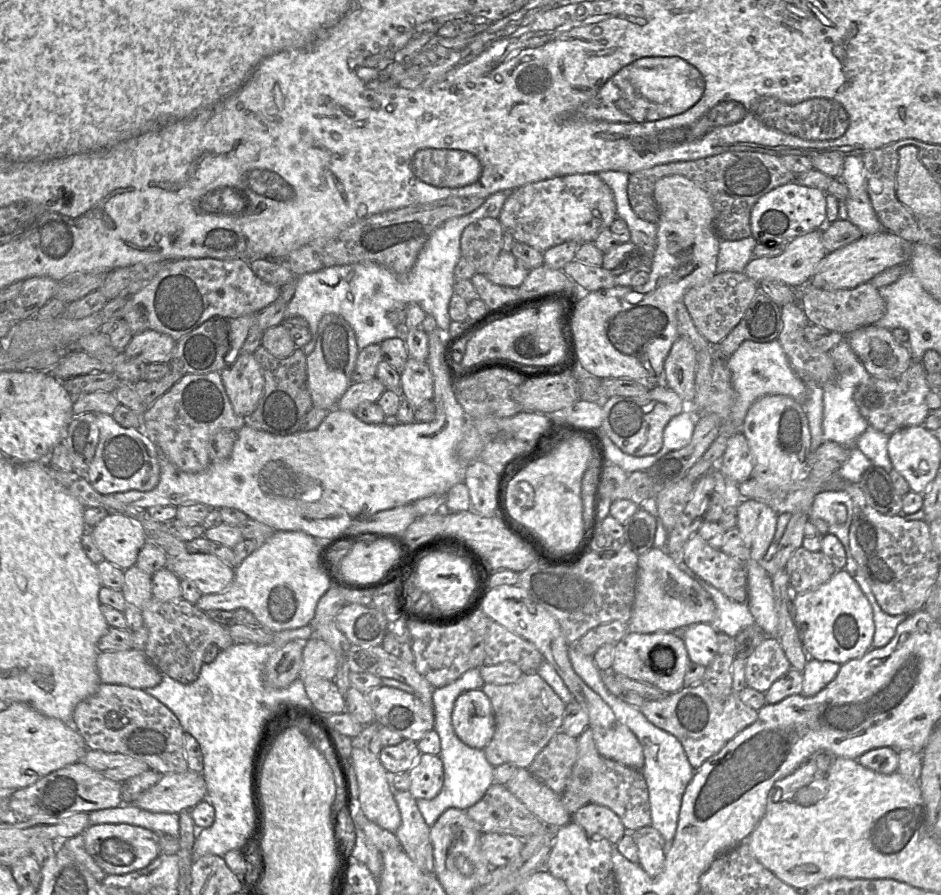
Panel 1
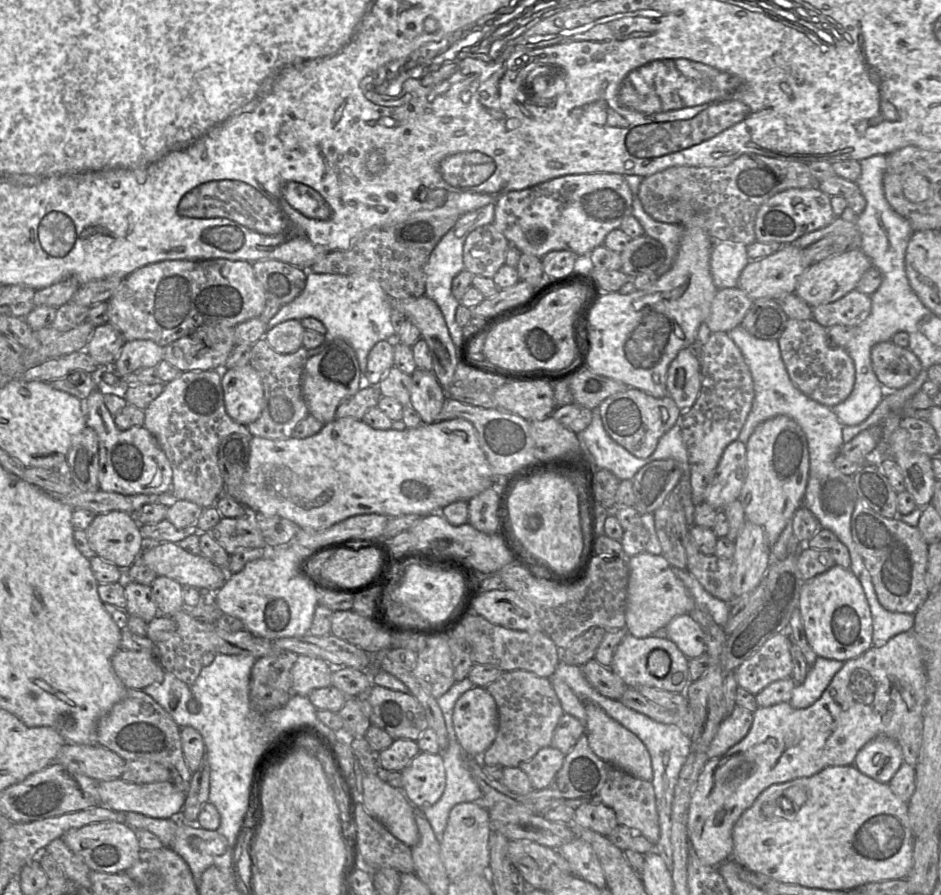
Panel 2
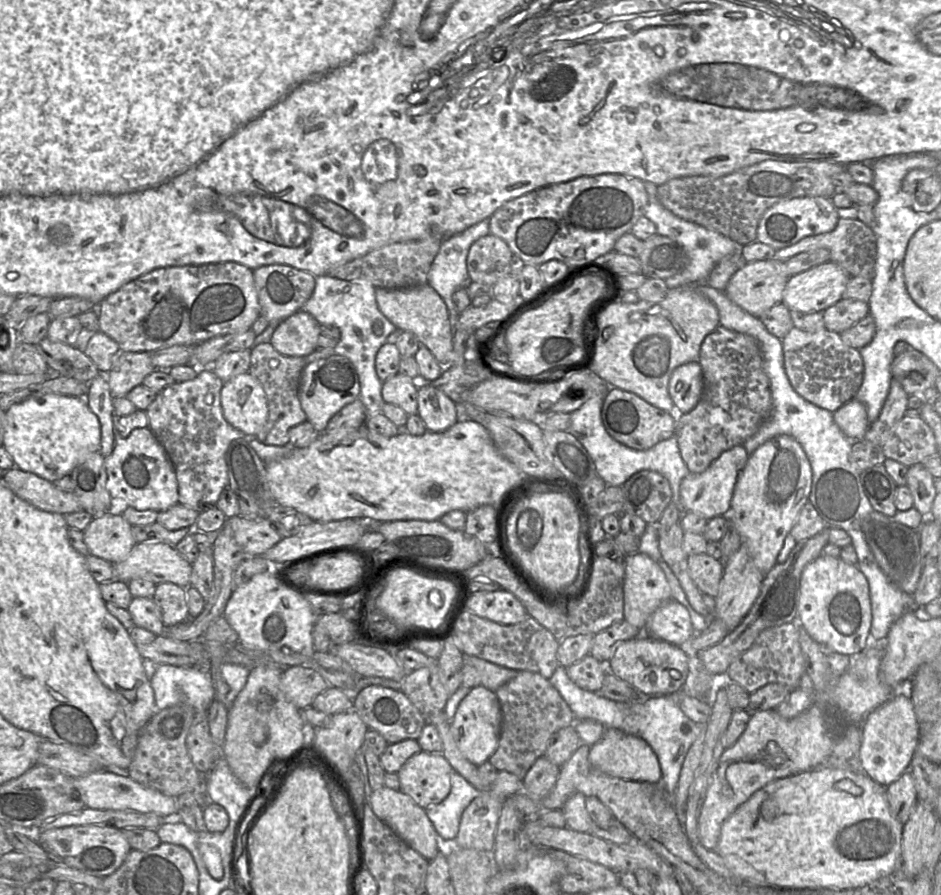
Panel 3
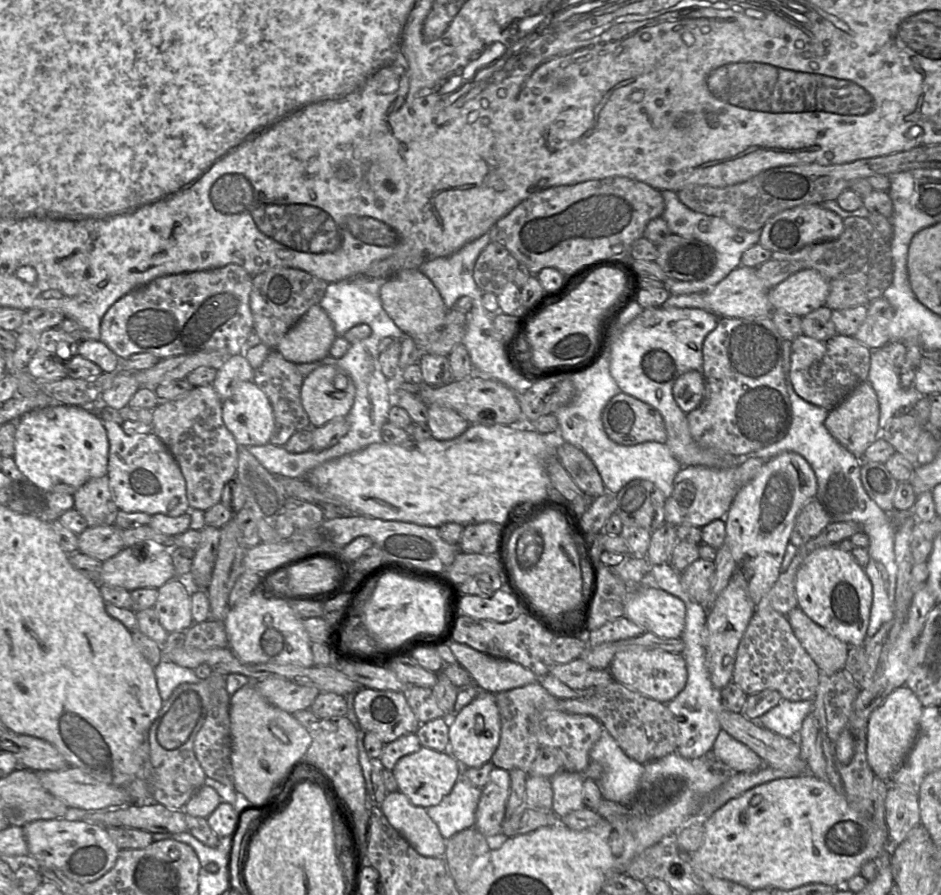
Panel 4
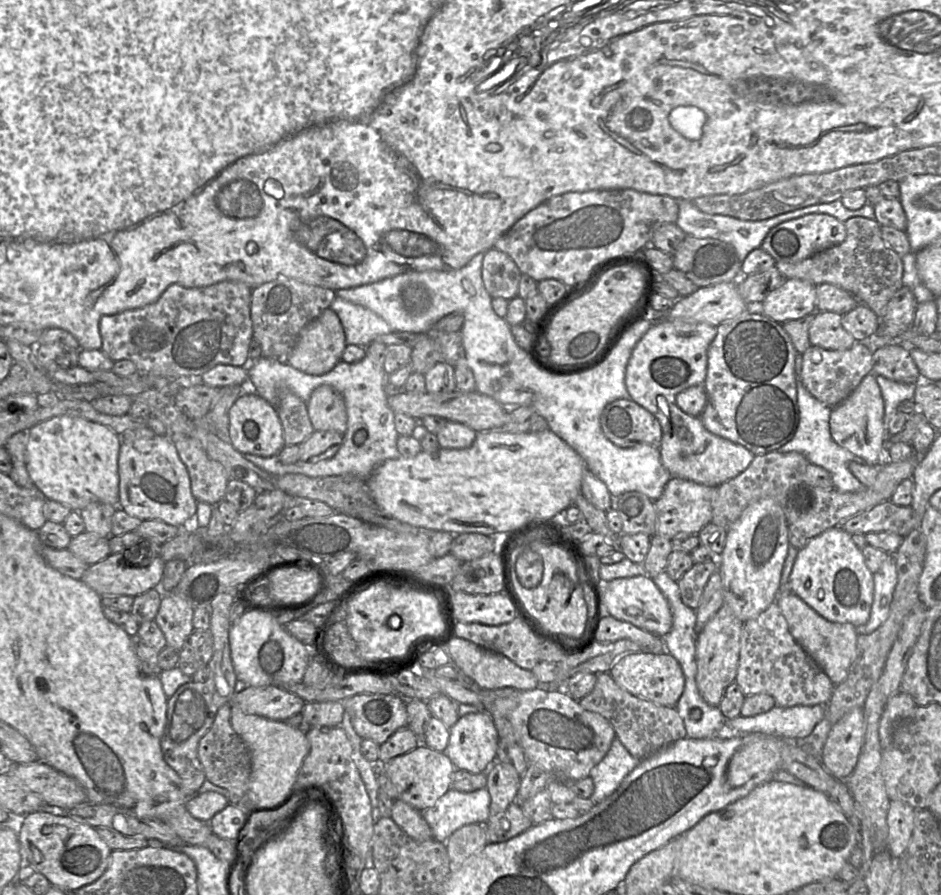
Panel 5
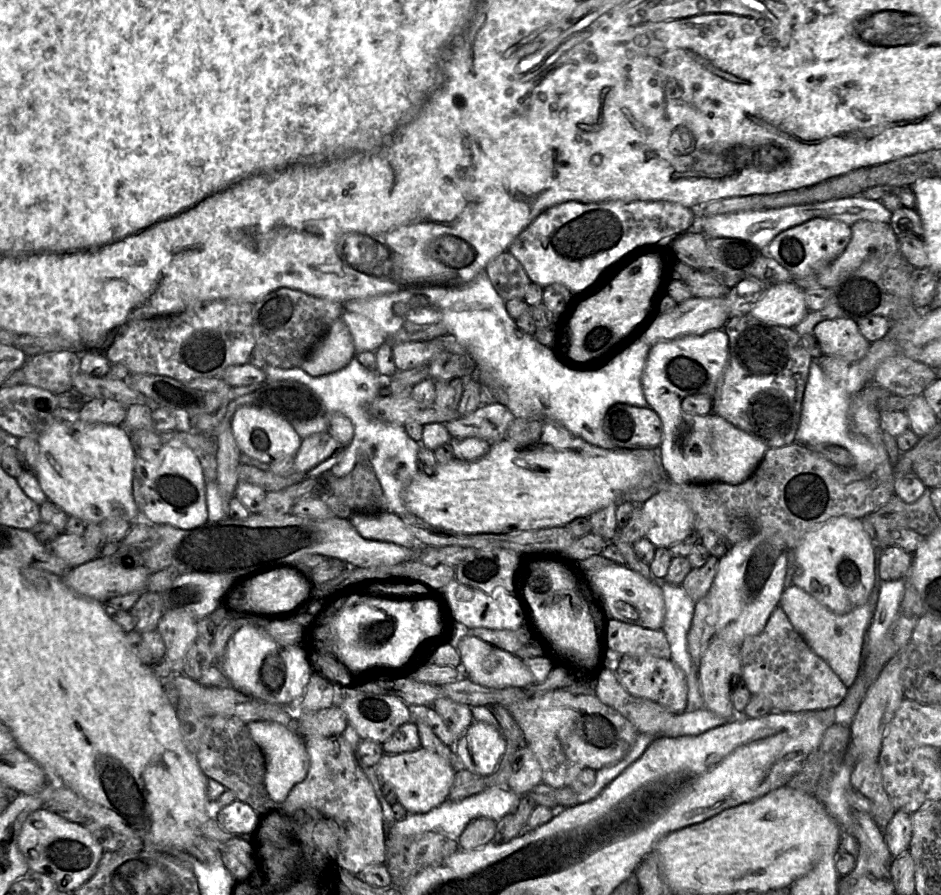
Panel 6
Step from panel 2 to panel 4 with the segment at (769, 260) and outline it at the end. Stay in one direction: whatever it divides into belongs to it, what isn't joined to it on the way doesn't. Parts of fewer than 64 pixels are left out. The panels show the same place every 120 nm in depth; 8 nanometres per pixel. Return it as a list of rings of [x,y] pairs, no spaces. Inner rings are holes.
[[[739,266],[713,289],[705,292],[705,301],[709,312],[718,318],[746,318],[770,316],[772,306],[769,301],[770,290],[764,285],[757,274],[757,268]]]

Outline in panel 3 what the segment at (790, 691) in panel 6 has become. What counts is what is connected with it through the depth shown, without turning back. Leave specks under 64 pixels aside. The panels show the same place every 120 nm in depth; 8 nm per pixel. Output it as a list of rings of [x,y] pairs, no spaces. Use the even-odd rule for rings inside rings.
[[[791,622],[763,630],[752,646],[730,664],[726,680],[739,684],[751,694],[769,683],[780,683],[790,689],[798,688],[804,672],[798,625],[797,622]]]

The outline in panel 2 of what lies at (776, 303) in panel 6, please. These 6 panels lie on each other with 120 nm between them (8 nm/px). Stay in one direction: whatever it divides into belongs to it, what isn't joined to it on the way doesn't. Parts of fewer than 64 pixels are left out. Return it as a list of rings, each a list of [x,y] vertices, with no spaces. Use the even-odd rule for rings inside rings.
[[[847,249],[809,266],[799,277],[795,293],[811,307],[834,302],[854,290],[862,275],[871,267],[871,260],[861,249]]]

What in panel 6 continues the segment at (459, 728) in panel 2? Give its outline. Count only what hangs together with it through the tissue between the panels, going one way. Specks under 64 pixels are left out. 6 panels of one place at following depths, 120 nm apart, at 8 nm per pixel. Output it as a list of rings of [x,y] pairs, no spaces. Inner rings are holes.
[[[474,721],[453,746],[460,765],[477,775],[493,774],[507,752],[507,742],[495,727]]]

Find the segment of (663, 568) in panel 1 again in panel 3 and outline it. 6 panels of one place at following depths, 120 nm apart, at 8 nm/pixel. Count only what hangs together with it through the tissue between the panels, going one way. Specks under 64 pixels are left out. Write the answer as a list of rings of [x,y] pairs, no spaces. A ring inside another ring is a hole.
[[[645,553],[625,556],[624,566],[624,619],[644,629],[651,614],[671,599],[671,589],[658,562]]]

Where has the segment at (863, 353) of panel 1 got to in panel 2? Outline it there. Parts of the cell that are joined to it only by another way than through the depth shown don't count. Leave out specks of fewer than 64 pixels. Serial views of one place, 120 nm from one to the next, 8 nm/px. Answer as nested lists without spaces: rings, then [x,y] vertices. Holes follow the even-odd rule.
[[[890,341],[880,342],[871,350],[873,370],[887,391],[909,385],[920,373],[919,358],[908,348]]]

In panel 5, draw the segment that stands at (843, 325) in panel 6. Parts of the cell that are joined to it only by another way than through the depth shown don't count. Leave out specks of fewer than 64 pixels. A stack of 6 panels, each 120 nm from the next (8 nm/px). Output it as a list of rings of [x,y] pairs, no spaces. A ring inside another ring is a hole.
[[[816,311],[809,328],[809,340],[812,345],[827,350],[849,349],[855,338],[844,329],[842,315],[831,311]]]

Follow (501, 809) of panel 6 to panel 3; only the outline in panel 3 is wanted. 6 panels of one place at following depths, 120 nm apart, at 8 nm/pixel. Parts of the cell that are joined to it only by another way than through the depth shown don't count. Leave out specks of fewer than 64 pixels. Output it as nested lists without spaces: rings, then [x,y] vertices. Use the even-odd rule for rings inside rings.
[[[452,771],[451,789],[439,804],[425,809],[443,845],[451,846],[459,831],[460,819],[469,803],[481,794],[462,775]]]

